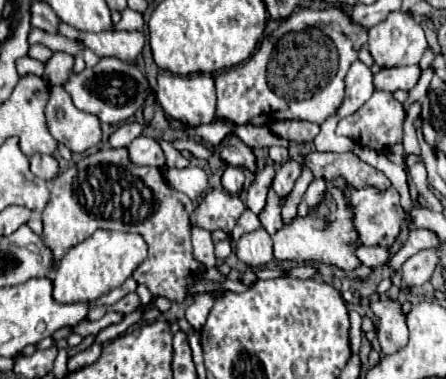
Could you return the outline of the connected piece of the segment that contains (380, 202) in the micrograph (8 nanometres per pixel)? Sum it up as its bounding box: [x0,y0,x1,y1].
[346,187,406,247]

